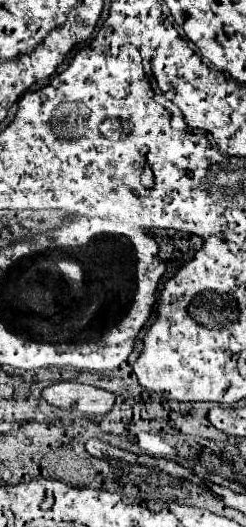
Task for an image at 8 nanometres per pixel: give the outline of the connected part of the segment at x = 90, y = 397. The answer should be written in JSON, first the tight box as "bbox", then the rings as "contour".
{"bbox":[42,381,116,413],"contour":[[[62,381],[42,391],[42,397],[60,409],[76,409],[80,413],[106,413],[114,407],[116,397],[110,391],[82,385],[76,381]]]}

